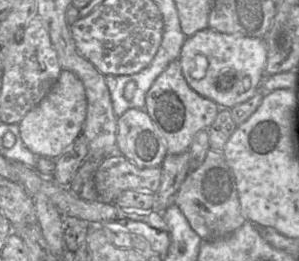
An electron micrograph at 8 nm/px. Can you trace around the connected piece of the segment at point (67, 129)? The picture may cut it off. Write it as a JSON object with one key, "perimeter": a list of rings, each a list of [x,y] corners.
{"perimeter":[[[62,70],[47,96],[18,123],[26,147],[37,157],[57,159],[82,133],[87,99],[82,81],[71,71]]]}

